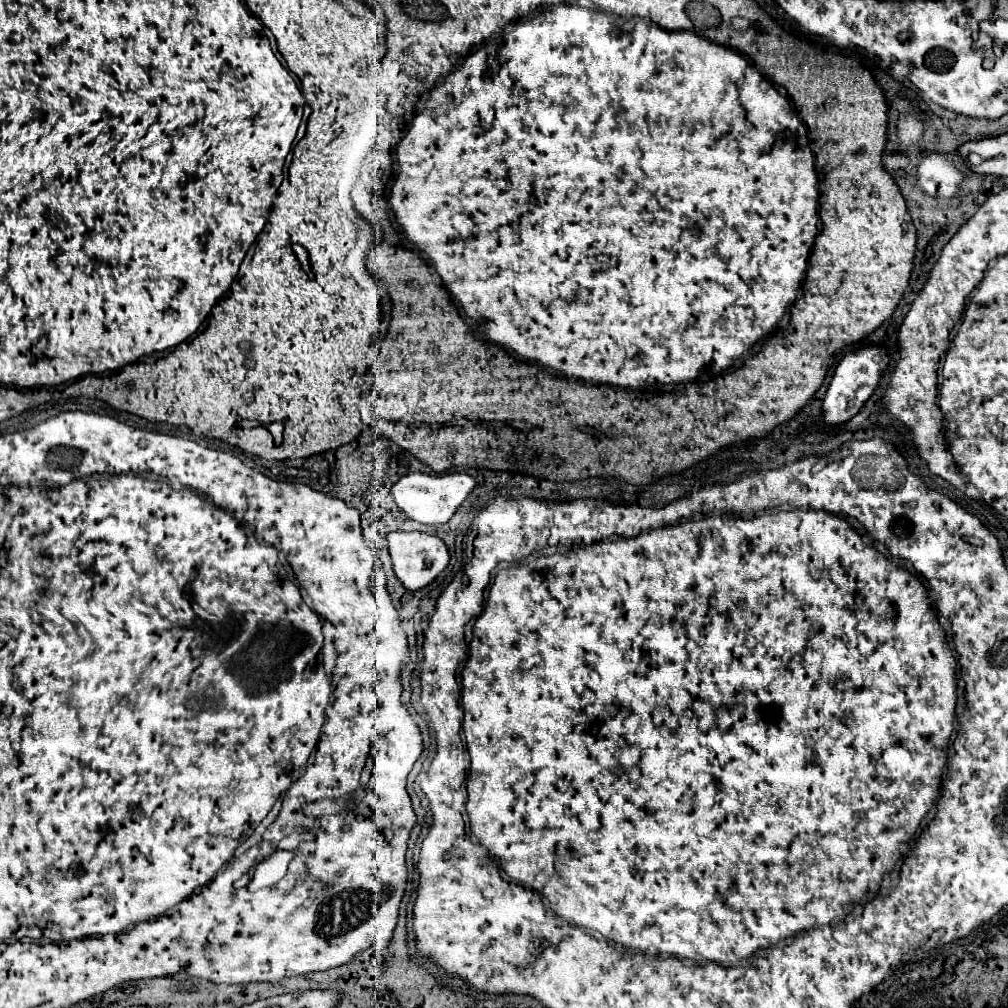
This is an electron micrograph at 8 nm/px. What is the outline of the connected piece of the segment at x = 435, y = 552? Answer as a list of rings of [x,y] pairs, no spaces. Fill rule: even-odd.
[[[391,532],[387,534],[387,542],[395,576],[399,578],[403,588],[411,592],[431,584],[439,576],[439,572],[445,570],[449,562],[449,550],[443,544],[443,540],[425,532]]]

